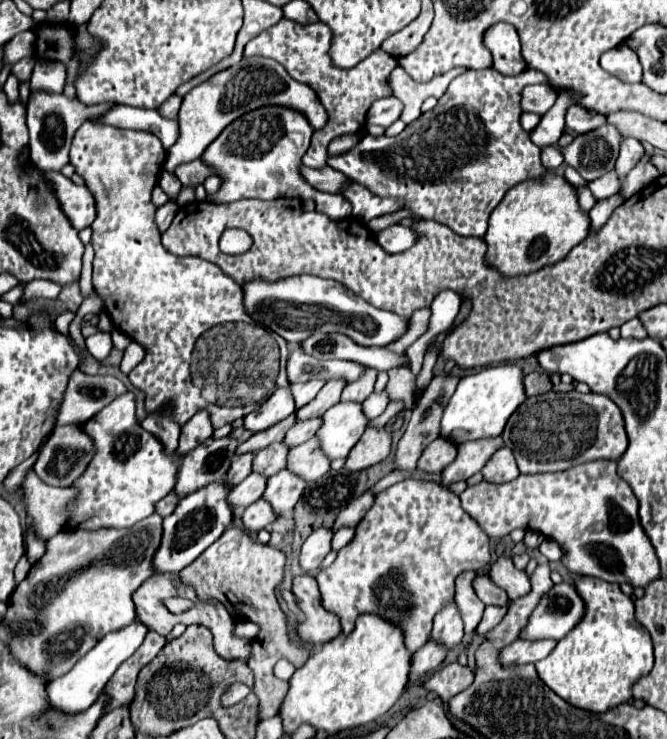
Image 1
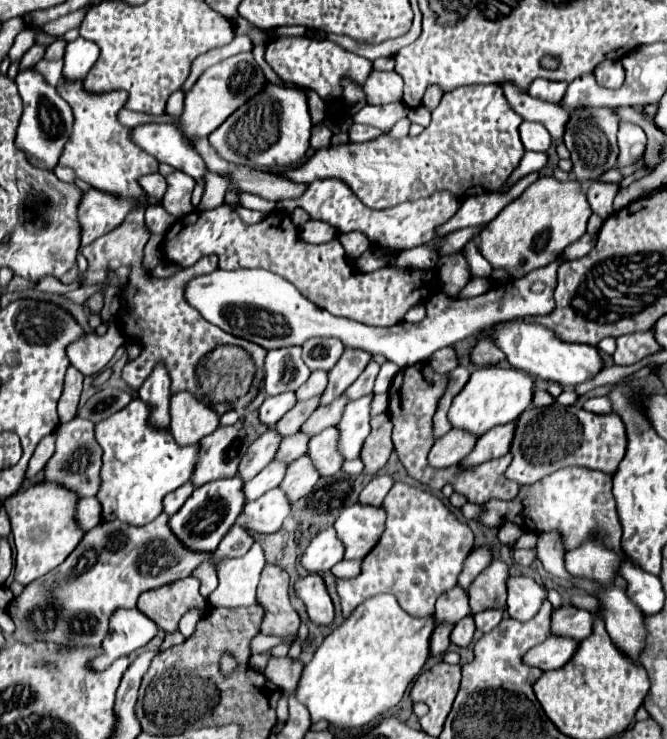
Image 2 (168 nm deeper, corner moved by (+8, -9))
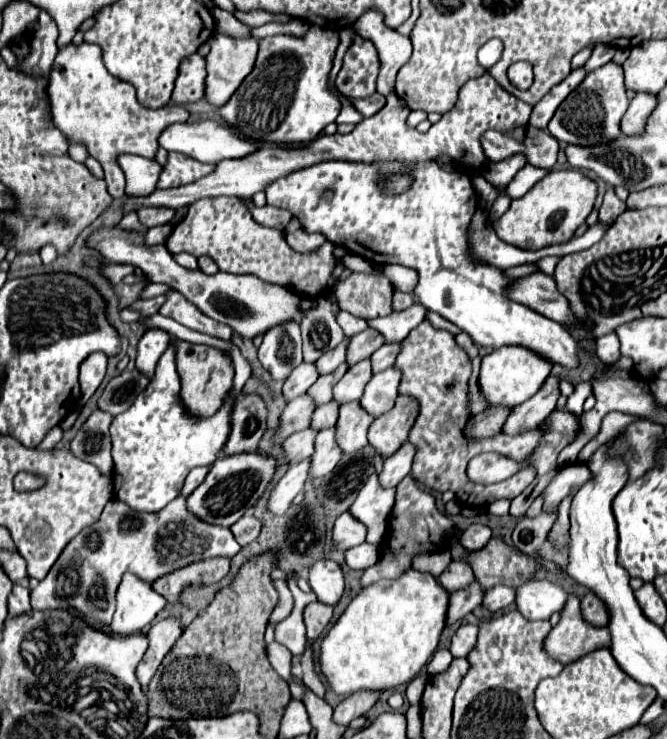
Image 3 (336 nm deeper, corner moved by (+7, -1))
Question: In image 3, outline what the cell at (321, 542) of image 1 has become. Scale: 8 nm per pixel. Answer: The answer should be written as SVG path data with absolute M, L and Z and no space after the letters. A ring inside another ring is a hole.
M350 512L338 516L334 524L334 546L340 550L354 548L366 540L366 526L356 520Z

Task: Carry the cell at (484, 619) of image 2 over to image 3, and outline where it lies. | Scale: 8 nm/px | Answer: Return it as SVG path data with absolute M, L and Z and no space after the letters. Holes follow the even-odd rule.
M494 586L494 588L490 588L486 592L484 606L490 612L498 612L498 610L510 606L514 600L516 600L516 590L514 588L510 588L510 586Z

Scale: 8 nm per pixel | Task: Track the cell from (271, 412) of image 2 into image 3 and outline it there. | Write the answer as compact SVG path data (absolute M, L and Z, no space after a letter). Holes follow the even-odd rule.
M302 362L300 366L296 366L296 368L292 370L292 374L288 376L288 380L284 382L284 388L282 388L286 400L290 402L292 398L308 392L308 388L318 380L318 376L320 376L320 374L318 374L316 364L306 364L306 362Z

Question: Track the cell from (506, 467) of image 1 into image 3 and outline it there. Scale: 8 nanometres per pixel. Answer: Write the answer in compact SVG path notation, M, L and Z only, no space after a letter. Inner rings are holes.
M424 320L402 340L402 352L398 354L394 366L402 370L400 394L414 396L420 402L420 414L408 438L416 446L412 474L418 482L436 492L454 492L456 502L462 508L488 508L494 500L500 498L514 500L532 484L532 480L536 478L536 470L532 466L524 466L508 480L488 486L476 484L466 476L468 462L482 452L498 452L516 462L528 460L540 438L546 434L546 426L540 424L516 436L496 434L492 438L466 438L464 428L472 420L468 408L468 380L472 374L472 362L468 354L456 344L450 332L438 330L428 320Z

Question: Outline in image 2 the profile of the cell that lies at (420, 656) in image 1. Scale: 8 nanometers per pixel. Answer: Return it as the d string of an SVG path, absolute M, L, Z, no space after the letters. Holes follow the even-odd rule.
M439 624L431 636L431 646L429 646L429 656L443 654L449 646L449 634L451 634L451 624Z

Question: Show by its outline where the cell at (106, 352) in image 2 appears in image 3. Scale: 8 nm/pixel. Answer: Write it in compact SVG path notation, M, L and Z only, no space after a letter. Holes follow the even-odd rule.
M92 354L92 358L84 360L84 364L80 366L80 386L82 386L84 400L88 400L96 392L104 374L106 374L104 354Z

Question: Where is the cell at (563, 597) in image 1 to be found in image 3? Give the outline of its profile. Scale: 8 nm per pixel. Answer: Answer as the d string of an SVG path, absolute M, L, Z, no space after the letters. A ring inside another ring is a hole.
M588 592L582 602L580 602L584 620L594 624L594 626L606 626L608 624L608 608L604 606L604 602L600 602L600 598L596 598L596 594Z

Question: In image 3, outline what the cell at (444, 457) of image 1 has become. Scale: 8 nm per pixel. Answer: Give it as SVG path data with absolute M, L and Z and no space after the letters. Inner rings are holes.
M490 406L484 412L476 414L472 418L472 422L466 428L466 436L474 436L474 438L490 438L502 432L502 426L508 418L508 414L512 412L510 406Z

